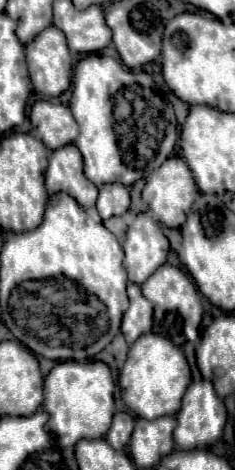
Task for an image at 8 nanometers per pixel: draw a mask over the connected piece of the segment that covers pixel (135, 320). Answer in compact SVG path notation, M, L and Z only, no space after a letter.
M129 283L127 295L129 295L129 309L123 315L121 333L125 335L127 343L133 343L137 337L151 331L153 317L151 317L151 301L143 297L139 285Z

